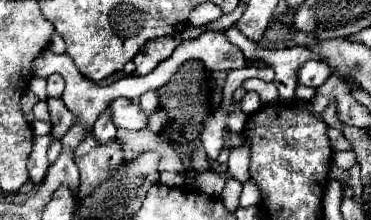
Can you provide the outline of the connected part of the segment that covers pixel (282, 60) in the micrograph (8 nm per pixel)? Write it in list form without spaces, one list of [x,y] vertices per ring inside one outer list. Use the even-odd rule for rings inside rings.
[[[234,26],[226,30],[226,36],[230,38],[232,44],[236,44],[244,56],[250,62],[264,62],[276,70],[276,88],[280,92],[280,100],[294,100],[294,88],[296,88],[296,68],[300,68],[304,62],[316,58],[318,54],[304,48],[304,46],[294,46],[294,48],[282,48],[282,50],[268,50],[260,48],[258,42],[252,42],[244,34],[240,34]]]

